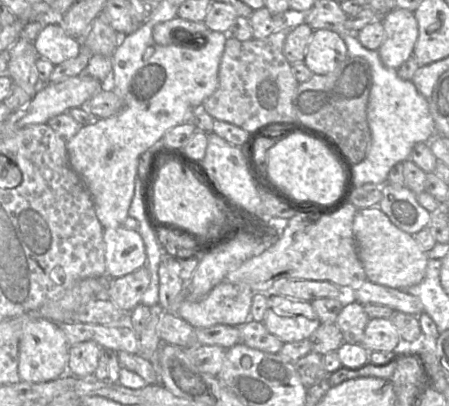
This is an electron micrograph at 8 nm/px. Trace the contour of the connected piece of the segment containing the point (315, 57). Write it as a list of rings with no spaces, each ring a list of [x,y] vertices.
[[[328,29],[314,30],[306,47],[304,63],[313,74],[329,74],[347,58],[343,34]]]

